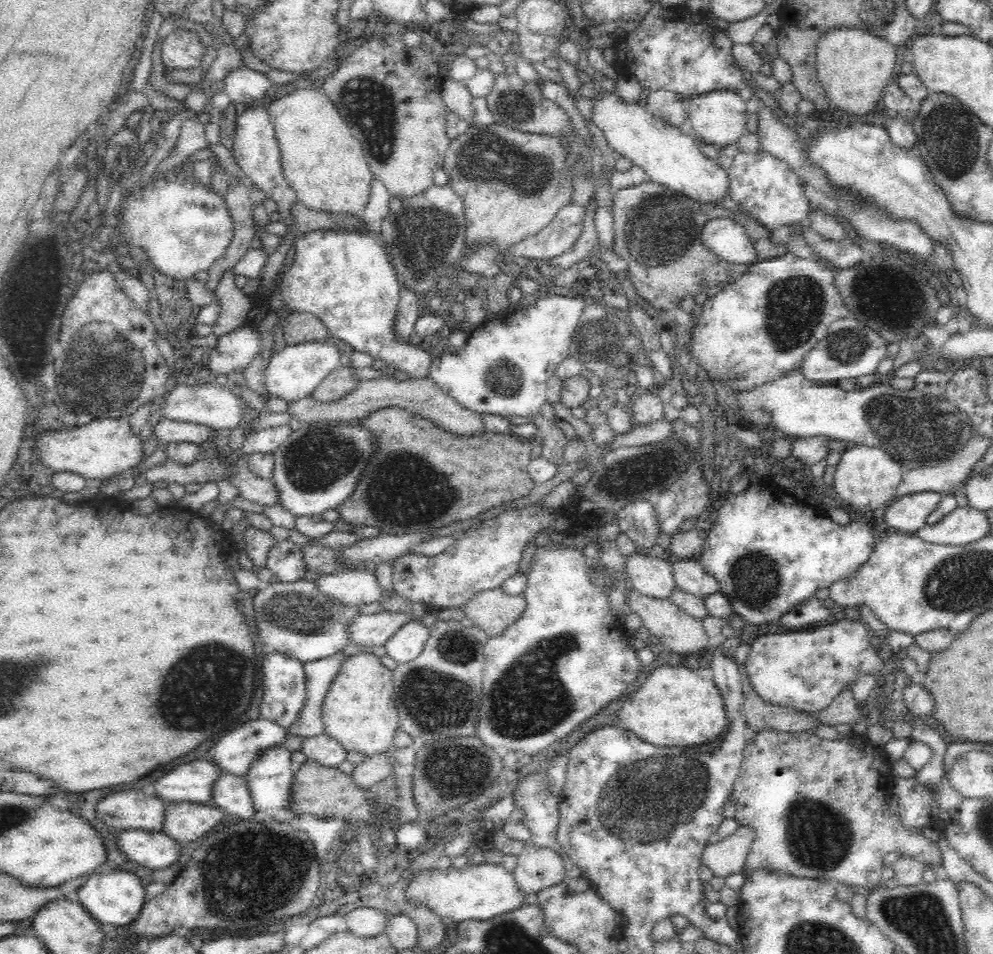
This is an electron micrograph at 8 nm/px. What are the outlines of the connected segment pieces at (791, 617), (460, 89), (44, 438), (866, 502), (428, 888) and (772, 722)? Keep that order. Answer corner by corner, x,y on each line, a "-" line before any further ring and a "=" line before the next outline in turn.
814,596
798,603
781,616
779,622
790,631
798,631
798,628
808,628
812,624
826,620
830,614
830,609
824,605
824,602
=
446,73
442,81
441,97
448,110
464,118
466,125
473,124
473,97
468,92
466,83
456,82
=
128,416
120,419
92,419
83,426
44,432
36,440
36,452
40,466
48,467
54,472
72,472
87,478
106,479
110,476
129,472
143,456
142,444
138,435
130,433
=
853,445
841,454
841,458
835,466
832,487
844,502
868,512
868,510
876,510
882,504
888,504
894,499
904,471
905,469
900,466
900,463
892,459
884,450
=
472,863
464,868
448,868
422,870
416,874
406,888
406,900
412,904
425,904
432,913
438,915
444,922
459,923
467,920
490,920
516,910
522,906
524,892
518,889
514,875
502,865
487,863
=
744,664
740,665
742,691
744,695
743,716
750,736
763,730
780,732
804,732
816,728
820,720
812,718
805,711
766,704
749,684

